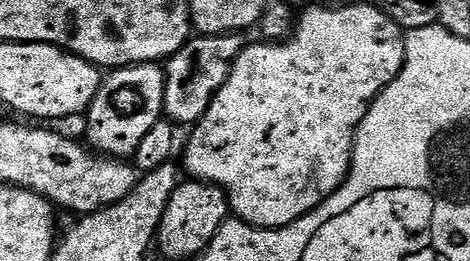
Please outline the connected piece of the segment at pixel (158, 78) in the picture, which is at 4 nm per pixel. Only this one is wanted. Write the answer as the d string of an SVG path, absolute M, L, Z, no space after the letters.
M159 62L154 63L135 63L129 67L118 67L109 70L107 74L103 76L100 80L100 88L98 93L94 97L94 101L88 106L86 112L86 120L88 119L88 139L86 138L86 143L89 148L95 154L106 155L113 159L119 159L121 161L128 161L135 156L138 145L142 145L142 137L146 137L146 133L150 133L150 129L154 129L156 123L161 122L164 113L164 69Z

